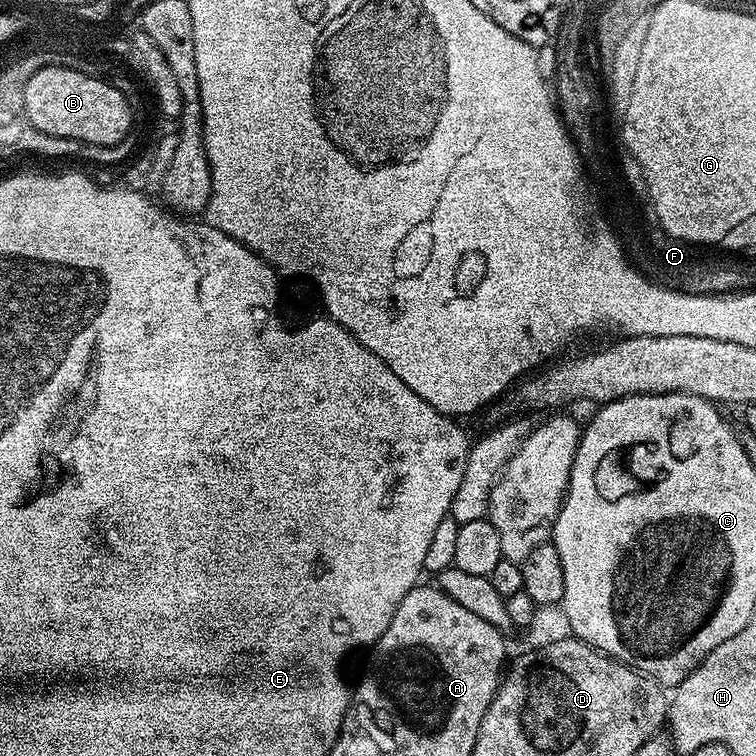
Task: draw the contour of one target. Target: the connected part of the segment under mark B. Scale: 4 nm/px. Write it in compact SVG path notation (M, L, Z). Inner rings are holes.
M46 65L38 70L25 90L24 102L30 122L48 135L78 140L82 145L114 147L122 143L134 128L129 97L120 93L112 82L98 77L62 65Z

